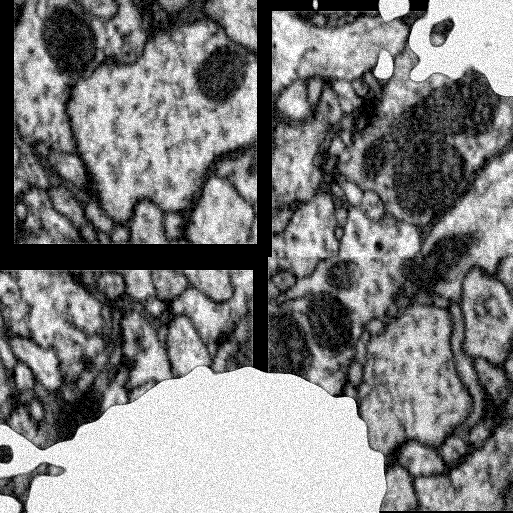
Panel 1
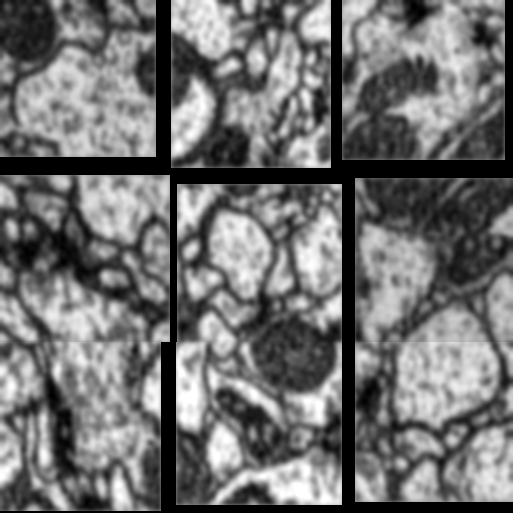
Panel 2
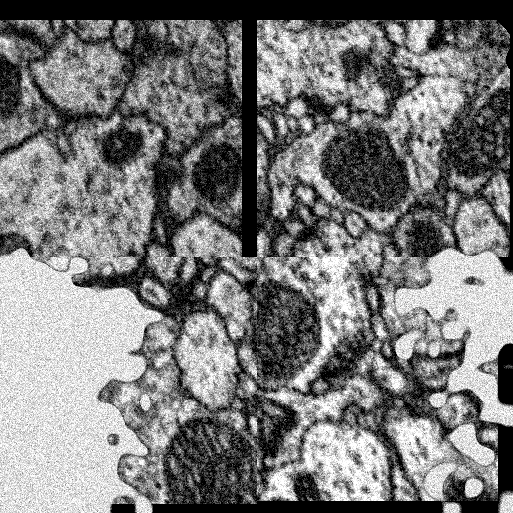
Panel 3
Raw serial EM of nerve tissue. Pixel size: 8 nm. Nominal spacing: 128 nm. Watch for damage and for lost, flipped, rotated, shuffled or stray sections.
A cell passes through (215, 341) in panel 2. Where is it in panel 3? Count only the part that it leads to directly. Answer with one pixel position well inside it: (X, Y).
(233, 301)

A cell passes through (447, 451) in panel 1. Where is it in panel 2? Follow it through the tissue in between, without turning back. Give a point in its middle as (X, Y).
(454, 437)

